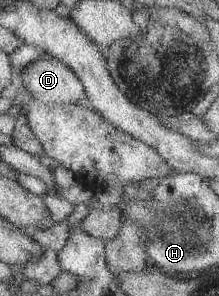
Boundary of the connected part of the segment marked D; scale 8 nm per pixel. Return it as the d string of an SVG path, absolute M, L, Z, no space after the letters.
M44 56L29 64L20 75L31 97L43 104L85 103L80 79L58 59Z

